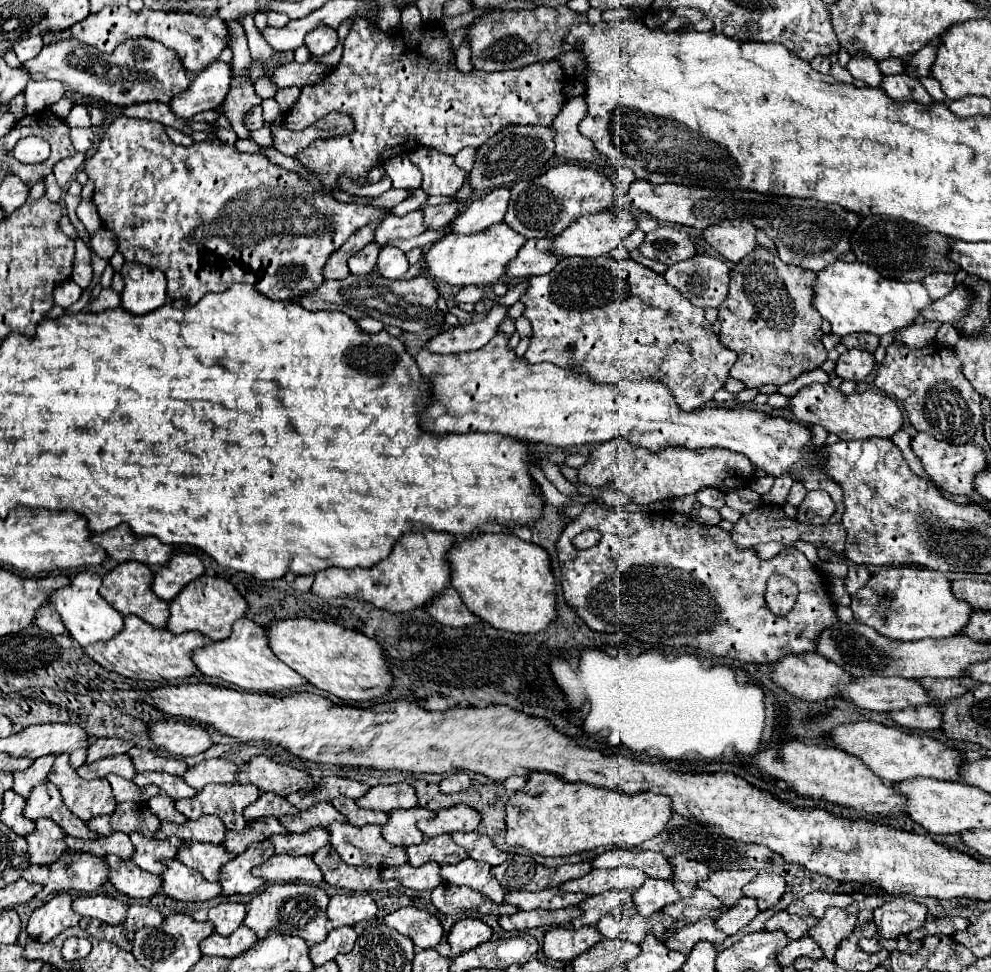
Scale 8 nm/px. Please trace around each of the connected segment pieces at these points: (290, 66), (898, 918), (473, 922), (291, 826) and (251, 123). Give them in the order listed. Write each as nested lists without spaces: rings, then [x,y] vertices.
[[[288,62],[282,64],[280,68],[276,68],[274,72],[270,72],[270,78],[278,84],[278,88],[286,88],[286,86],[310,86],[316,84],[324,78],[324,74],[330,72],[330,66],[324,66],[320,62]]]
[[[894,898],[874,910],[874,922],[878,926],[878,934],[890,940],[918,930],[926,922],[926,914],[928,910],[924,904],[906,898]]]
[[[464,918],[458,920],[452,930],[448,932],[448,944],[452,948],[452,956],[458,956],[462,952],[468,952],[484,942],[488,942],[492,936],[492,928],[486,926],[478,918]]]
[[[316,802],[314,806],[310,806],[310,810],[298,812],[296,816],[282,816],[278,818],[278,822],[288,830],[288,832],[306,832],[312,826],[322,826],[326,828],[330,822],[346,822],[346,818],[328,802]]]
[[[254,106],[254,108],[248,112],[248,116],[246,116],[244,124],[246,124],[250,130],[258,130],[258,128],[262,128],[262,126],[264,126],[262,108],[260,108],[260,106]]]

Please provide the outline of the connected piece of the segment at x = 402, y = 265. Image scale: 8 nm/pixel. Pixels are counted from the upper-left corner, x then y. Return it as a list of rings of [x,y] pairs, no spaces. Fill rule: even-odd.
[[[386,246],[384,250],[380,250],[380,256],[378,256],[378,270],[384,278],[390,278],[390,280],[398,280],[402,278],[402,274],[408,270],[408,258],[406,254],[400,250],[400,248],[394,248],[394,246]]]

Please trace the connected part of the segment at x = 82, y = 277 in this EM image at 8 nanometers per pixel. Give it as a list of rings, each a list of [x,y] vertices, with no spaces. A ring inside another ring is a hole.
[[[74,238],[76,242],[76,258],[74,258],[74,272],[72,280],[84,290],[90,284],[92,278],[92,264],[90,264],[90,250],[80,238]]]

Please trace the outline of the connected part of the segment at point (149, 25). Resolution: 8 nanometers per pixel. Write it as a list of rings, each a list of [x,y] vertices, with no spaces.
[[[106,6],[96,14],[90,14],[82,22],[70,26],[70,30],[58,34],[44,34],[44,42],[58,42],[64,38],[76,38],[86,46],[94,46],[100,52],[112,52],[118,44],[130,38],[150,38],[162,42],[166,48],[174,50],[188,72],[200,72],[202,66],[208,66],[216,60],[216,56],[224,50],[226,24],[220,18],[200,18],[194,14],[174,14],[142,8],[140,12],[132,12],[128,6]]]

